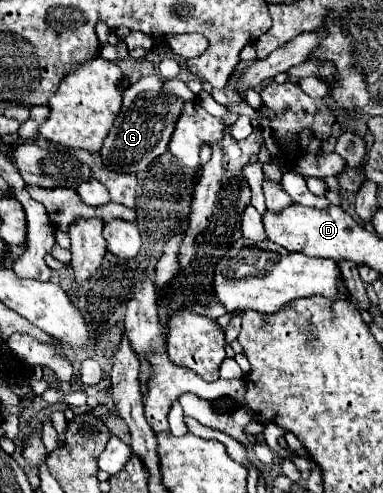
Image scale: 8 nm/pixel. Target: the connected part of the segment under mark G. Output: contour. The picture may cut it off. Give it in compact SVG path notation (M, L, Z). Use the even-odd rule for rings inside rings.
M142 76L138 82L124 90L122 110L112 126L112 170L116 172L138 172L146 170L160 154L164 154L170 136L174 132L176 118L180 116L184 100L168 96L162 90L158 76Z

